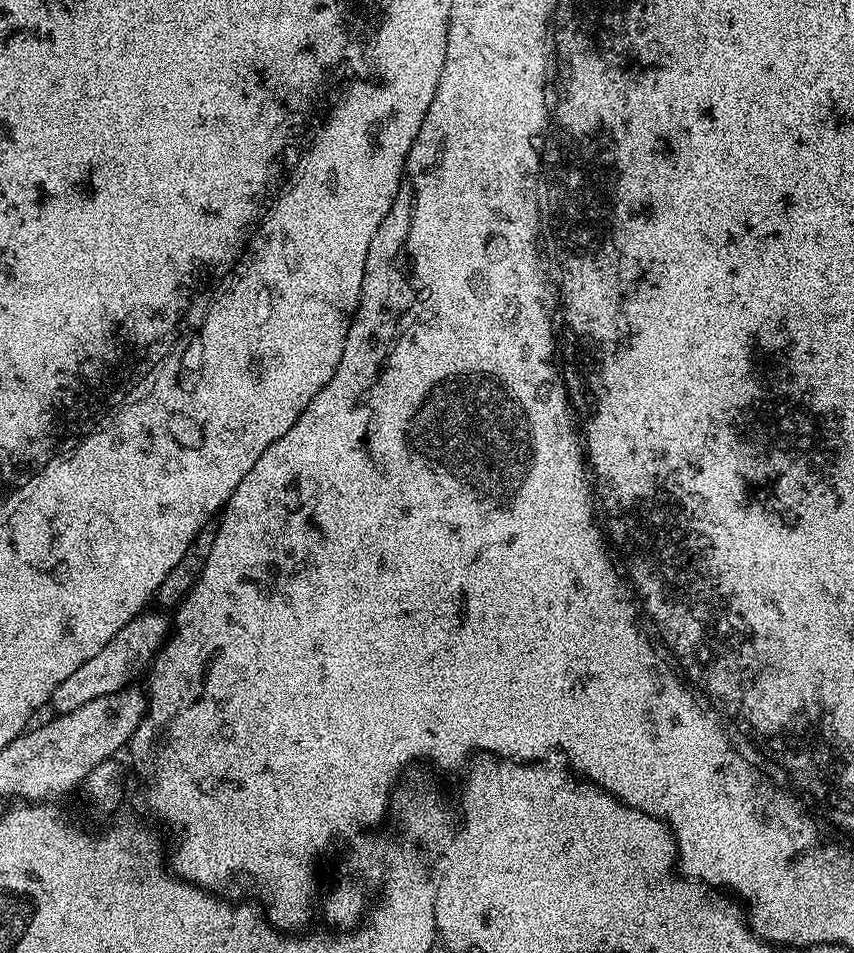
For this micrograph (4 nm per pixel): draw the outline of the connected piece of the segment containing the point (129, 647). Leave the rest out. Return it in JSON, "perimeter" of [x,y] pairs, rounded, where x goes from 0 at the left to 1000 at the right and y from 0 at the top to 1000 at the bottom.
{"perimeter":[[[170,640],[152,653],[148,653],[148,657],[143,657],[143,661],[138,661],[138,665],[133,665],[133,669],[129,669],[129,674],[124,674],[124,678],[119,678],[119,682],[115,682],[115,686],[110,686],[110,690],[96,695],[96,699],[91,699],[91,703],[87,703],[87,707],[81,707],[69,718],[68,724],[63,724],[59,736],[62,748],[91,745],[91,741],[101,741],[101,737],[110,737],[110,732],[119,732],[124,728],[141,726],[148,721],[158,719],[159,712],[164,708],[165,712],[174,704],[178,694],[181,693],[199,666],[198,647],[196,651],[192,647],[196,645],[191,641],[178,641]]]}

